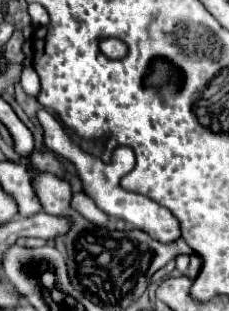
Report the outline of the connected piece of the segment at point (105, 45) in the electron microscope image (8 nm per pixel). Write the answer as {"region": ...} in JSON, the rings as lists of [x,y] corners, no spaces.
{"region":[[[101,39],[101,51],[107,55],[107,57],[115,57],[115,59],[119,59],[119,57],[125,57],[125,53],[127,53],[127,45],[125,43],[121,43],[119,39]]]}

